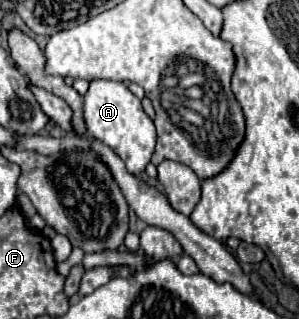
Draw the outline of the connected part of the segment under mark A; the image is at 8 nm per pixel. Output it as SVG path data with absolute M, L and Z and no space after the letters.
M90 81L90 89L84 95L84 121L88 133L108 145L126 165L132 175L144 173L156 145L156 129L152 119L144 113L140 99L124 85L116 81Z

